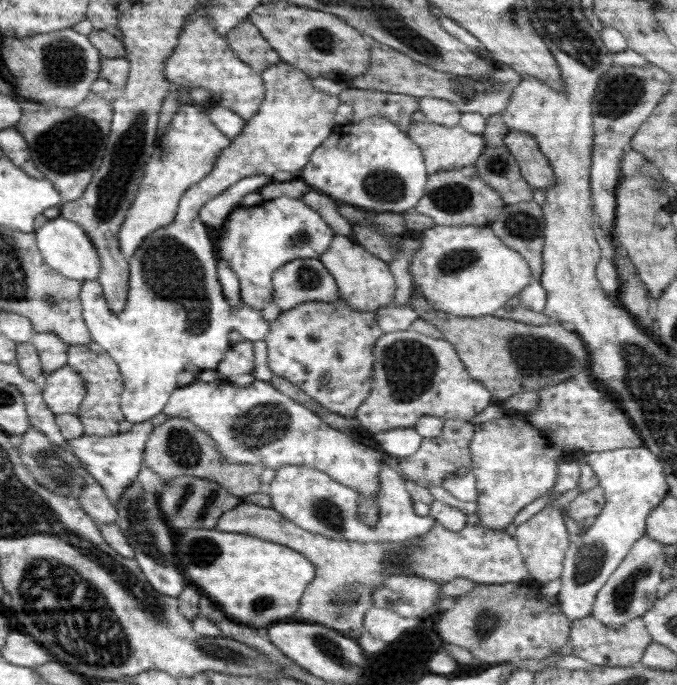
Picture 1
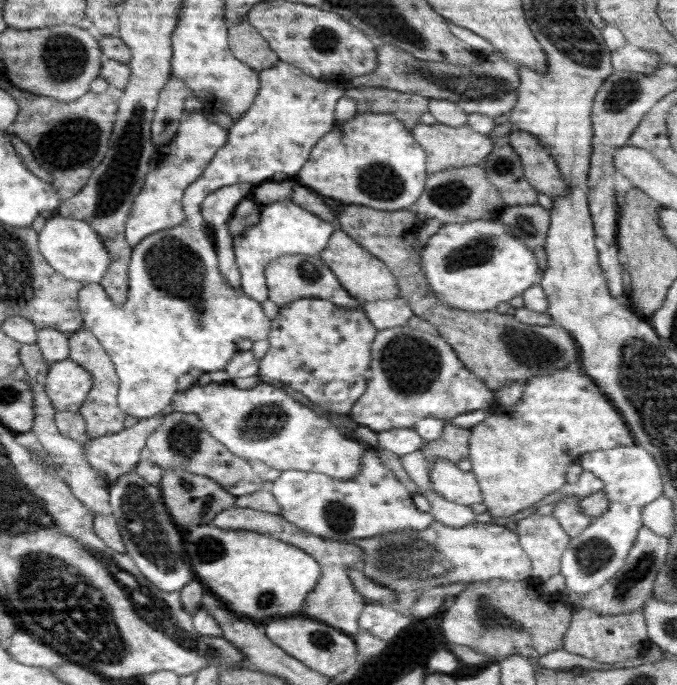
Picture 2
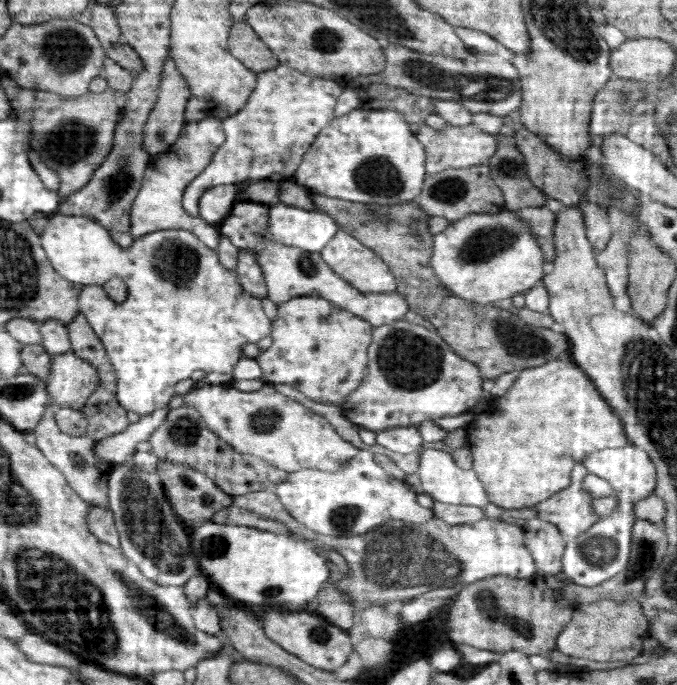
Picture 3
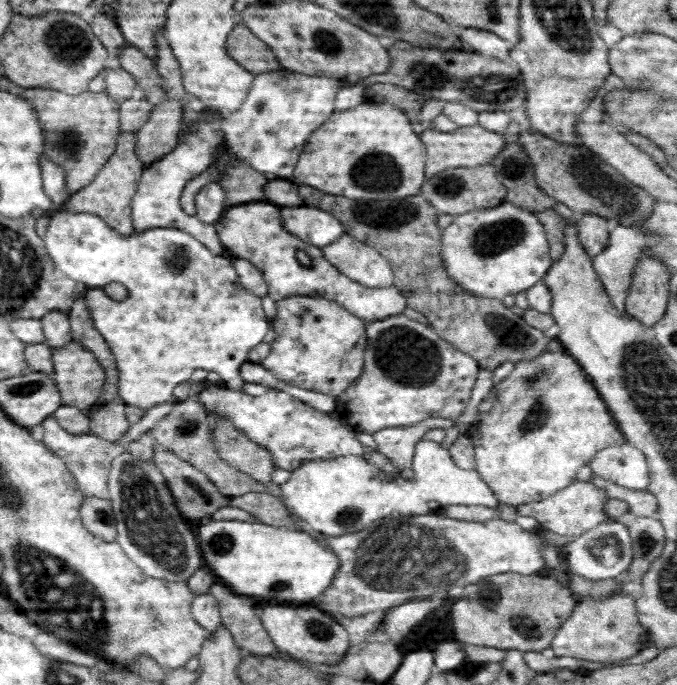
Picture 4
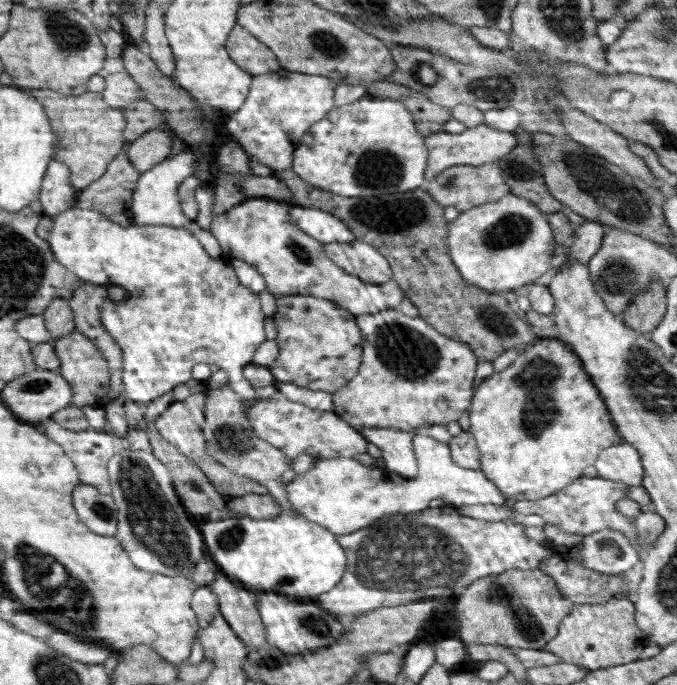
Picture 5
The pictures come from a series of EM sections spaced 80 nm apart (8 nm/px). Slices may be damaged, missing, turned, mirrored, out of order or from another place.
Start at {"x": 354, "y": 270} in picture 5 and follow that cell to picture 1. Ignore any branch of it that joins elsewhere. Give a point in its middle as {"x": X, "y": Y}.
{"x": 365, "y": 282}

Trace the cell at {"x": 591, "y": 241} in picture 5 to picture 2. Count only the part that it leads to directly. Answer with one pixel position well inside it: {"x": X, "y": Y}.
{"x": 619, "y": 107}

